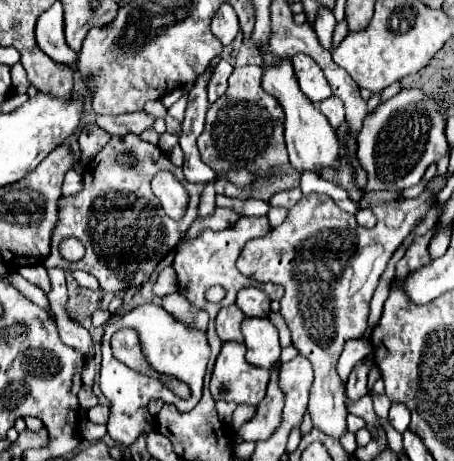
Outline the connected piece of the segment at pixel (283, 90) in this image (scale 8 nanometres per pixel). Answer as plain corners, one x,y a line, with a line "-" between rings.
268,41
262,43
258,47
262,59
264,59
264,77
262,77
262,89
266,93
270,93
272,97
276,97
276,101
282,105
286,121
284,121
284,135
286,135
286,145
288,145
288,153
290,153
290,163
302,173
304,169
310,169
314,173
318,173
322,167
332,167
336,165
336,157
338,157
338,145
336,145
336,133
330,127
326,115
312,105
312,101
308,101
308,97
304,97
298,89
298,81
294,77
294,69
292,69
292,61
290,57
278,59
272,57
270,53
270,45

